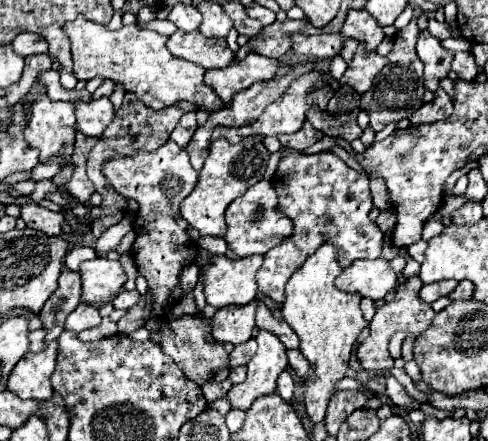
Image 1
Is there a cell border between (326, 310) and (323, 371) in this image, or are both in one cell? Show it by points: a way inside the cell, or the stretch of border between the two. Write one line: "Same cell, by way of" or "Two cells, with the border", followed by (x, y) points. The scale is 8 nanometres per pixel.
Same cell, by way of (331, 341)

